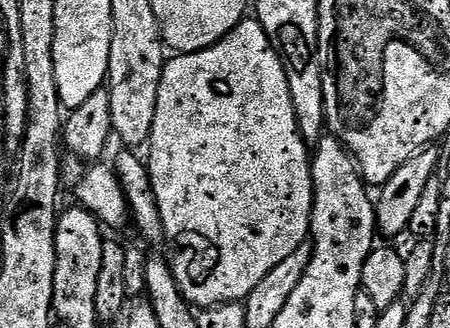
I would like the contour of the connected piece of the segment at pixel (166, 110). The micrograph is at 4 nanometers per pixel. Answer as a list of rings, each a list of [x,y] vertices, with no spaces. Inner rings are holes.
[[[256,18],[239,21],[218,44],[212,44],[202,52],[186,52],[166,59],[163,78],[159,82],[155,126],[151,126],[148,152],[147,167],[159,214],[163,218],[165,240],[173,247],[173,277],[190,305],[204,310],[214,308],[216,304],[236,304],[244,301],[251,294],[251,290],[255,290],[255,286],[259,286],[259,282],[263,282],[263,278],[267,278],[267,274],[271,274],[271,270],[275,270],[275,266],[283,262],[283,258],[295,254],[295,250],[299,250],[299,246],[310,239],[309,223],[313,213],[311,148],[306,144],[299,122],[295,118],[295,106],[291,102],[291,90],[287,86],[287,74],[283,70],[281,55],[273,48],[263,26]]]

